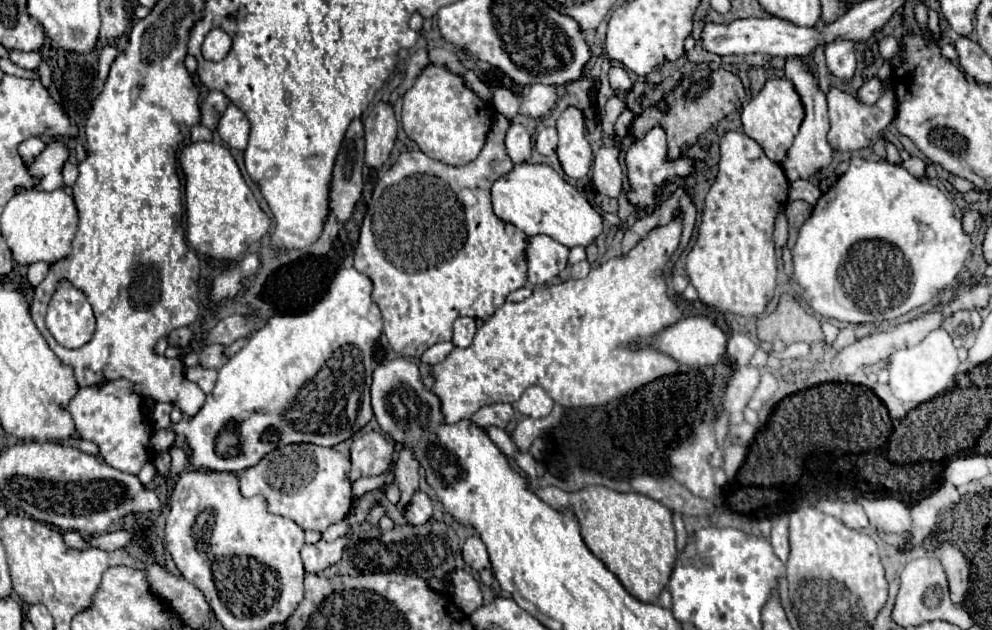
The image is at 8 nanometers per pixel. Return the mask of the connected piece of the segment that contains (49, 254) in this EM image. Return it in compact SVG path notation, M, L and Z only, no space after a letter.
M63 188L53 192L37 192L37 190L23 190L15 194L3 214L1 214L1 234L7 246L13 252L13 258L19 264L33 264L33 262L47 262L53 264L65 258L71 252L71 242L77 232L77 208L69 194Z

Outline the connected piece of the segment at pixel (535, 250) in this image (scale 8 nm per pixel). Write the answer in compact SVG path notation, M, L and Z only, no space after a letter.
M537 234L527 238L525 262L527 262L527 276L529 282L535 286L543 286L555 276L559 276L569 258L569 248L551 240L549 236Z

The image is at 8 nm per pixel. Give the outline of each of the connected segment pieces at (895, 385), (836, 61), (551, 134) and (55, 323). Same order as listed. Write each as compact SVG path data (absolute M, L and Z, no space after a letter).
M937 328L925 340L921 340L917 346L897 350L889 358L889 386L891 386L891 392L901 402L919 406L919 404L935 398L937 394L955 386L957 366L959 366L959 354L957 354L957 348L953 346L951 336L943 328Z
M833 40L825 44L825 58L829 70L843 80L851 80L855 74L855 44L851 40Z
M543 128L539 134L537 134L537 152L539 154L545 154L545 156L551 156L557 148L557 132L555 128Z
M61 282L49 302L45 324L61 346L79 348L93 336L95 316L85 294L69 282Z

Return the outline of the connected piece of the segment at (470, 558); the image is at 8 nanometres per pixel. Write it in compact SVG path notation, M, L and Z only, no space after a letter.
M473 534L467 538L465 546L463 546L463 560L473 568L473 570L483 570L489 568L489 554L487 548L483 544L483 540Z

